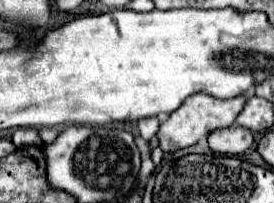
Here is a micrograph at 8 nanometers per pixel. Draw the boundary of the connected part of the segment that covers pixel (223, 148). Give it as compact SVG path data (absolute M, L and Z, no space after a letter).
M232 125L226 129L216 129L208 135L210 149L220 155L240 155L250 149L252 141L254 141L252 133L238 125Z

